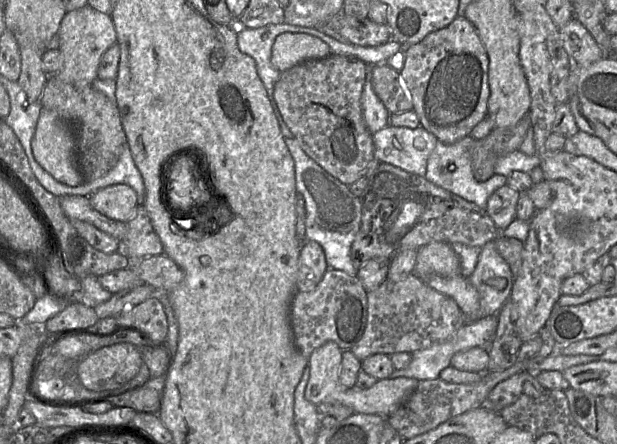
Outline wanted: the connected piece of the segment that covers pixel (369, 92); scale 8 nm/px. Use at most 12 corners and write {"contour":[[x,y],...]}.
{"contour":[[373,66],[362,93],[362,113],[374,134],[389,125],[390,113],[374,90]]}

